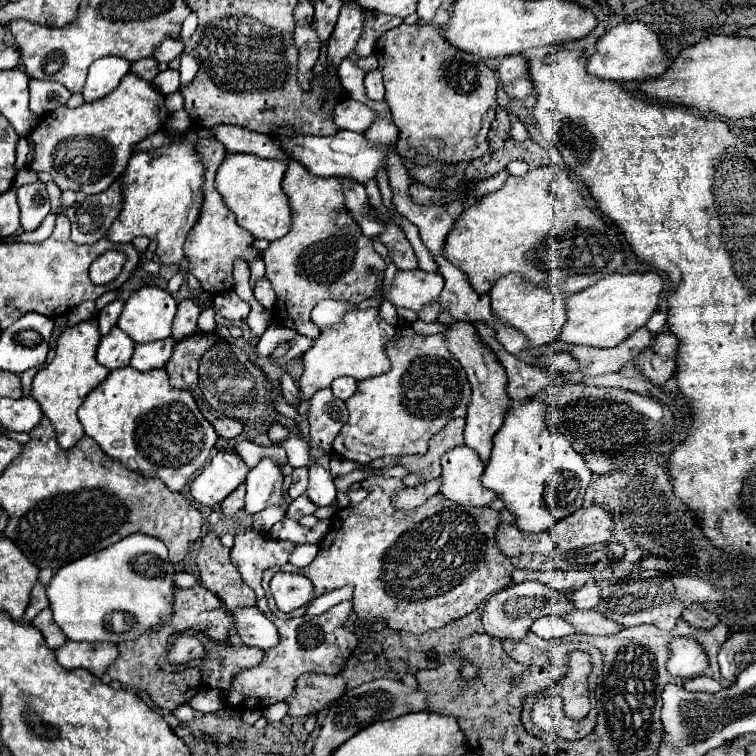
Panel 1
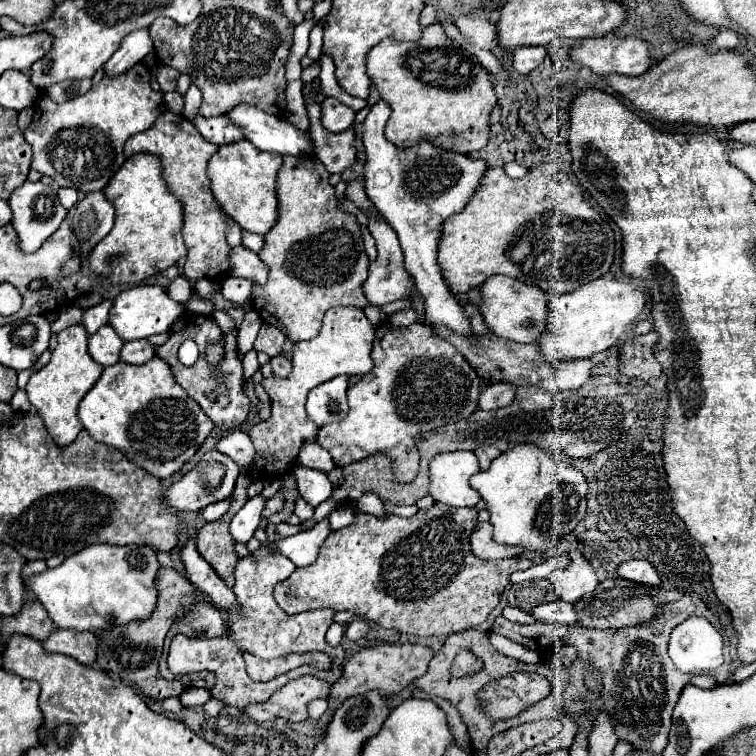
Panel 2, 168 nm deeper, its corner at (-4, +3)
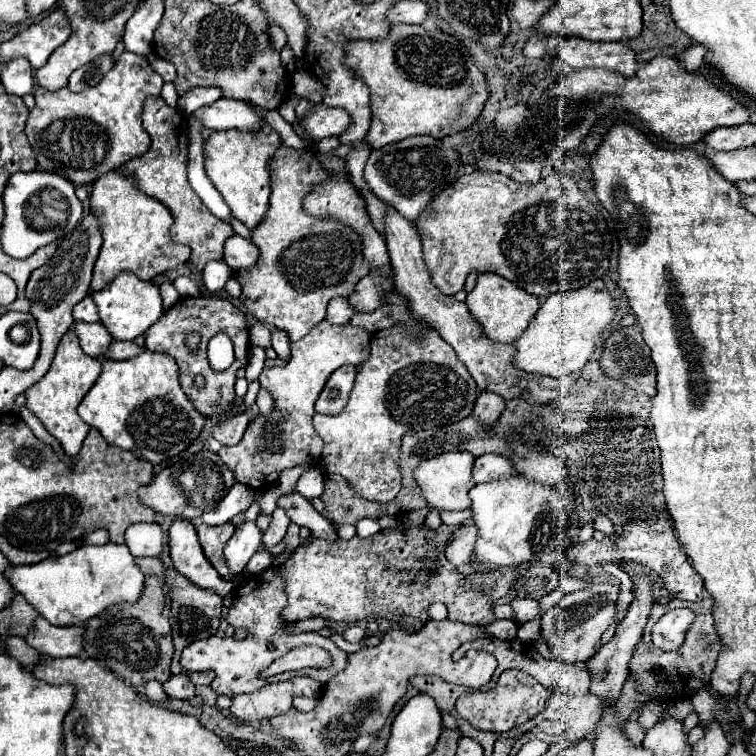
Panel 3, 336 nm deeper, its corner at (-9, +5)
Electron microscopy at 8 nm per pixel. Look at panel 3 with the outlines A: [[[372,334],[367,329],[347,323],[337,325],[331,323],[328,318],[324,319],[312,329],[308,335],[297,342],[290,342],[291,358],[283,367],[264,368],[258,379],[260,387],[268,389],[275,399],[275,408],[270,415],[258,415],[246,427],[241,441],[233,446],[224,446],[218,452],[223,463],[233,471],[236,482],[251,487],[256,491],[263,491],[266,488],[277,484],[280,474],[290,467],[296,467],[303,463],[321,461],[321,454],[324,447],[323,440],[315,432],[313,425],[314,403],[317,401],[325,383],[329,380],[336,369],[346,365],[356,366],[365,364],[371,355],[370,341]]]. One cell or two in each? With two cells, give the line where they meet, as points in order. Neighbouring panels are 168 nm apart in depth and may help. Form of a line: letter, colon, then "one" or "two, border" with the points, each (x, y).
A: one

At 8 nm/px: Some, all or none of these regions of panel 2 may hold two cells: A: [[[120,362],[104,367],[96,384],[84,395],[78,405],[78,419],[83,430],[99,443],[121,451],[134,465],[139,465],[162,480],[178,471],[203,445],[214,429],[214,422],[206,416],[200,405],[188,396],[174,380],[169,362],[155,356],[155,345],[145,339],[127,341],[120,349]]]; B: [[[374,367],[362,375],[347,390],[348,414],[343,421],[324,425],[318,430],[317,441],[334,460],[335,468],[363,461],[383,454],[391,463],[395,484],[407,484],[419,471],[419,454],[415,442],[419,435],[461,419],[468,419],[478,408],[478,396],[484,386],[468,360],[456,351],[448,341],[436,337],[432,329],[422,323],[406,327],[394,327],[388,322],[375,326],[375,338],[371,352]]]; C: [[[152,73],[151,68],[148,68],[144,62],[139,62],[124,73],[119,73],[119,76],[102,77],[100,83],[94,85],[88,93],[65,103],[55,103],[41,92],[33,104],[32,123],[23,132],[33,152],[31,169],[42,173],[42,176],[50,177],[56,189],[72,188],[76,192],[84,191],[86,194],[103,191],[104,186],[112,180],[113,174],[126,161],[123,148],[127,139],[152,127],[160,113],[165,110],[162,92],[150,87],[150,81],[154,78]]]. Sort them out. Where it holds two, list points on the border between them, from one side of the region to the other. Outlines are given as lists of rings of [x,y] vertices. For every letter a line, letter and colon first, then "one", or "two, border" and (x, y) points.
A: two, border (155, 356), (141, 364), (120, 362)
B: one
C: one

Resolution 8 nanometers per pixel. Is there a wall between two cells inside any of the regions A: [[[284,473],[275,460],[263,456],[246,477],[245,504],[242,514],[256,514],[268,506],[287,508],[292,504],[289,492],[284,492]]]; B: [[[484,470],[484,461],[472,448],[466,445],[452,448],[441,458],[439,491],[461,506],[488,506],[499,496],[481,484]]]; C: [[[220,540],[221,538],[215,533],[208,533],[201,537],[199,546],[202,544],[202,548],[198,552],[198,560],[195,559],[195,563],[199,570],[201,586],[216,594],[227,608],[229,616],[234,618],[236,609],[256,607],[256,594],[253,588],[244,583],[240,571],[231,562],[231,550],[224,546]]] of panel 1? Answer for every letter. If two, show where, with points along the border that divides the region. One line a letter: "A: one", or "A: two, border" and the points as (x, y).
A: one
B: one
C: one

